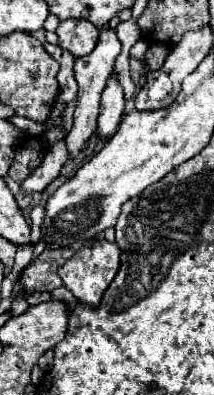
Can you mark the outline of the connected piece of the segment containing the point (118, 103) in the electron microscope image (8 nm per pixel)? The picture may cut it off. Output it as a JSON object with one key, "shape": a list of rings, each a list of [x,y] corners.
{"shape":[[[112,75],[108,79],[108,85],[102,93],[102,103],[100,103],[100,115],[98,115],[100,137],[108,137],[118,129],[122,113],[124,113],[124,91],[116,75]]]}

